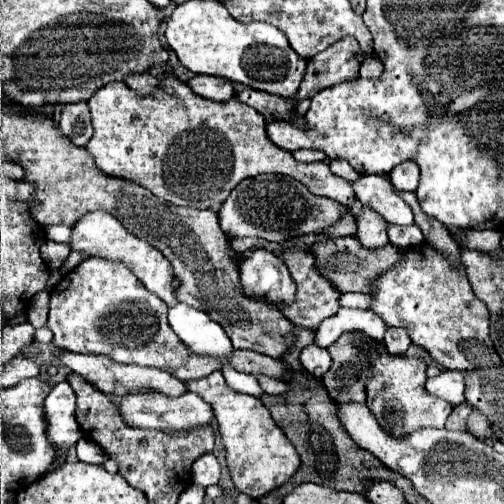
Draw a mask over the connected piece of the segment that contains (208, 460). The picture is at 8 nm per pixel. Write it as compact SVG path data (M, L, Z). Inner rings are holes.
M204 454L204 458L198 458L198 462L194 462L194 484L200 486L210 486L210 484L218 484L220 478L220 464L216 460L214 454Z

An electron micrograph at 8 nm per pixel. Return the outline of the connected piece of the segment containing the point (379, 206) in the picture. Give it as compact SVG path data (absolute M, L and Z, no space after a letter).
M376 174L362 176L354 182L354 192L362 204L372 206L380 212L390 224L398 226L412 226L414 216L410 206L392 190L390 180L384 180Z

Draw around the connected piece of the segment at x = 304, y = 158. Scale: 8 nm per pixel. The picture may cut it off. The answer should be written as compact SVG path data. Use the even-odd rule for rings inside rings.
M296 150L296 152L292 152L292 156L298 160L298 162L306 162L306 164L310 164L310 162L322 162L324 158L326 158L326 154L324 152L320 152L320 150Z

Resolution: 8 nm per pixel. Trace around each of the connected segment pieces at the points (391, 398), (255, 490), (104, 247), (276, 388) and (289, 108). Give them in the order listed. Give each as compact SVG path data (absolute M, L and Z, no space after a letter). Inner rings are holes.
M386 350L370 352L372 358L372 376L368 382L368 408L380 422L380 428L386 428L388 434L400 438L408 436L420 428L444 428L446 418L452 412L452 404L440 400L426 392L426 364L420 358L406 358L406 356L392 356Z
M212 372L206 378L190 380L188 390L202 396L214 408L222 444L226 448L228 472L238 492L244 492L250 498L258 500L260 496L280 488L298 470L300 460L296 448L284 436L284 432L280 432L270 412L256 396L230 390L222 372Z
M96 210L96 212L82 216L72 226L72 244L70 246L76 248L76 252L84 252L88 258L96 256L96 258L108 258L108 260L126 264L150 292L158 294L166 304L178 304L176 286L174 286L174 270L172 270L172 264L168 262L168 258L164 254L160 254L156 248L152 248L152 244L132 236L112 214L108 214L104 210Z
M256 376L256 378L258 378L258 382L260 382L260 386L264 388L266 394L284 394L284 392L290 390L290 386L280 382L280 380L274 380L274 378L268 378L268 376Z
M234 84L234 90L236 90L236 96L252 106L254 110L258 110L262 116L266 116L266 120L292 120L294 112L296 112L296 106L294 104L288 104L288 100L284 98L278 98L278 96L272 96L268 92L260 92L260 90L254 90L254 88L248 88L244 84Z

